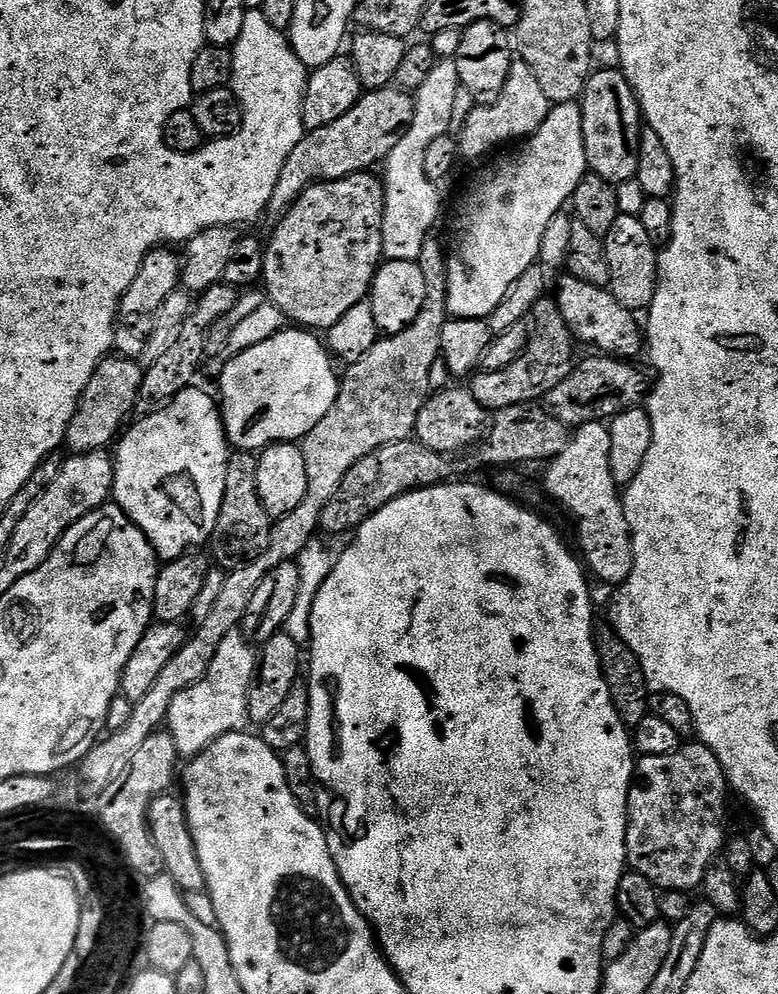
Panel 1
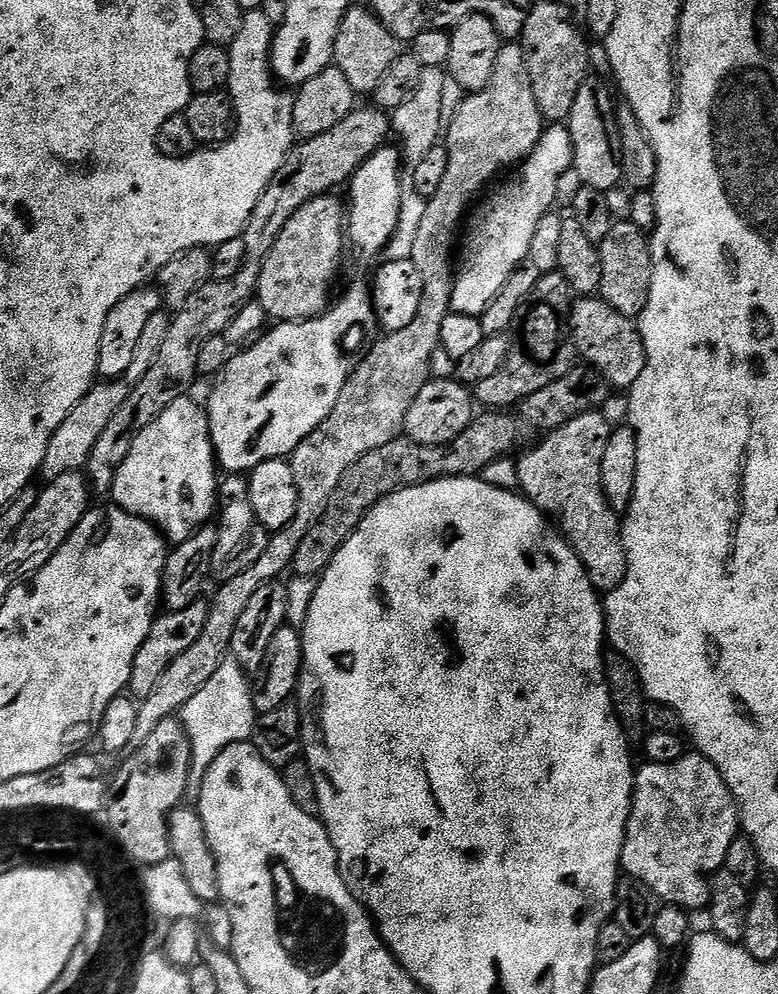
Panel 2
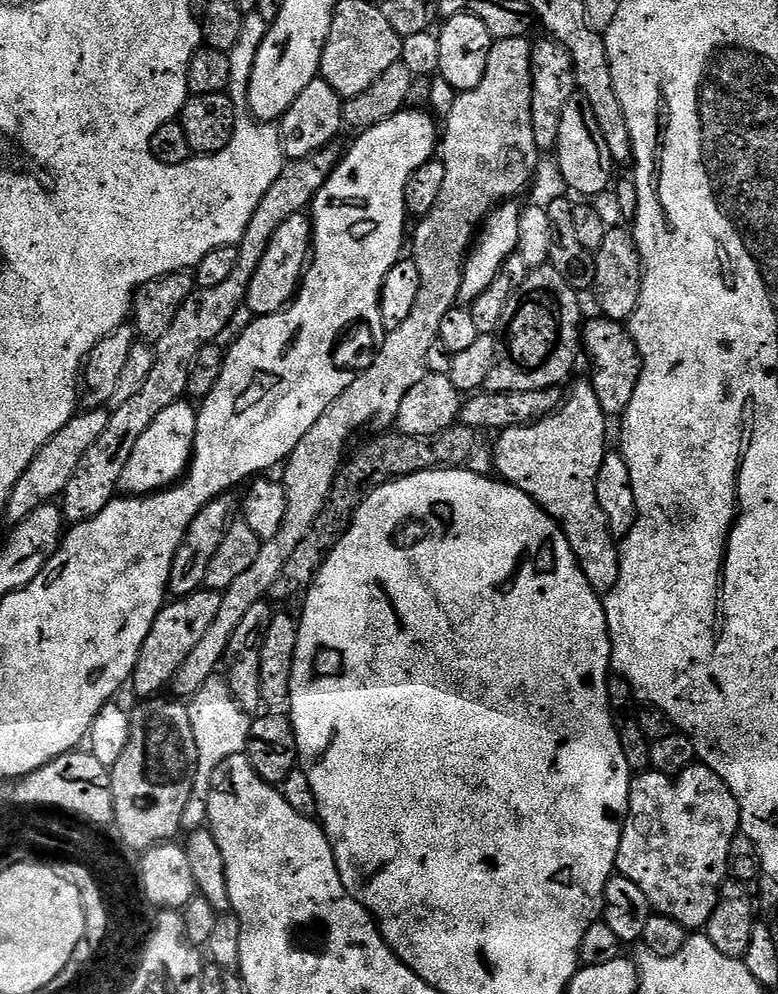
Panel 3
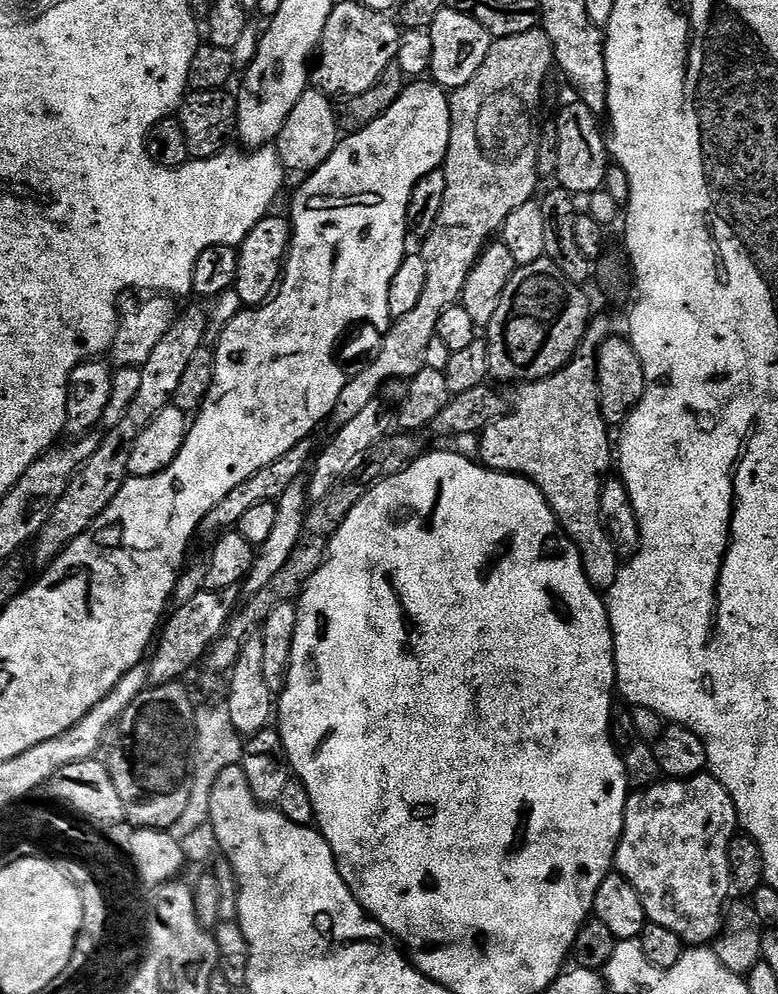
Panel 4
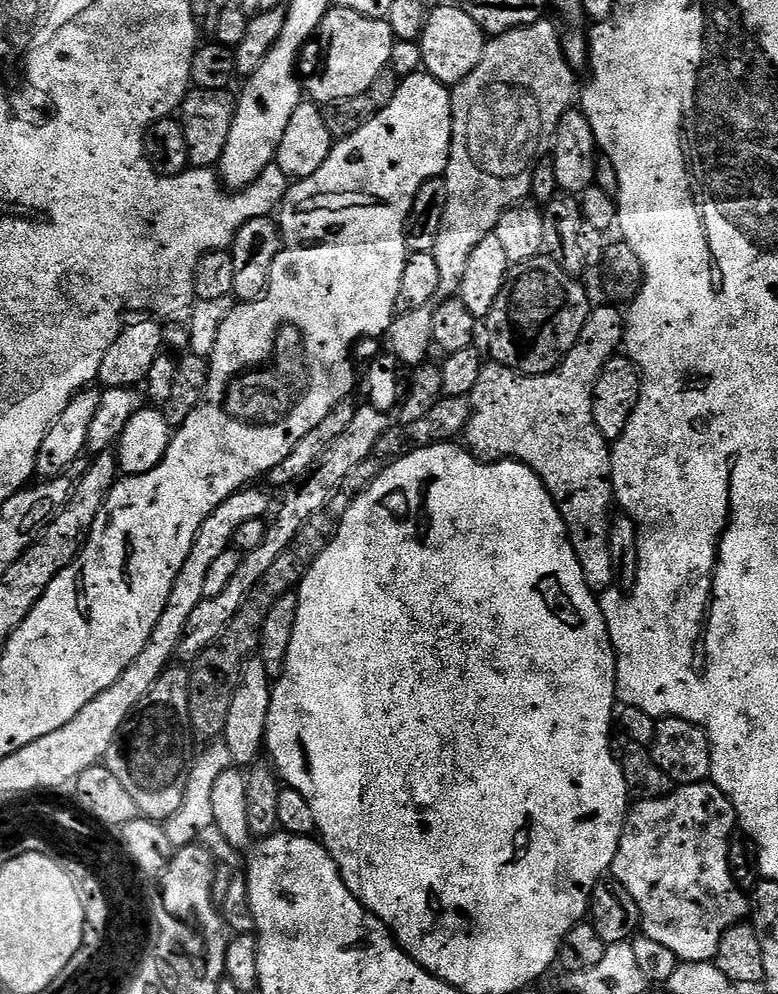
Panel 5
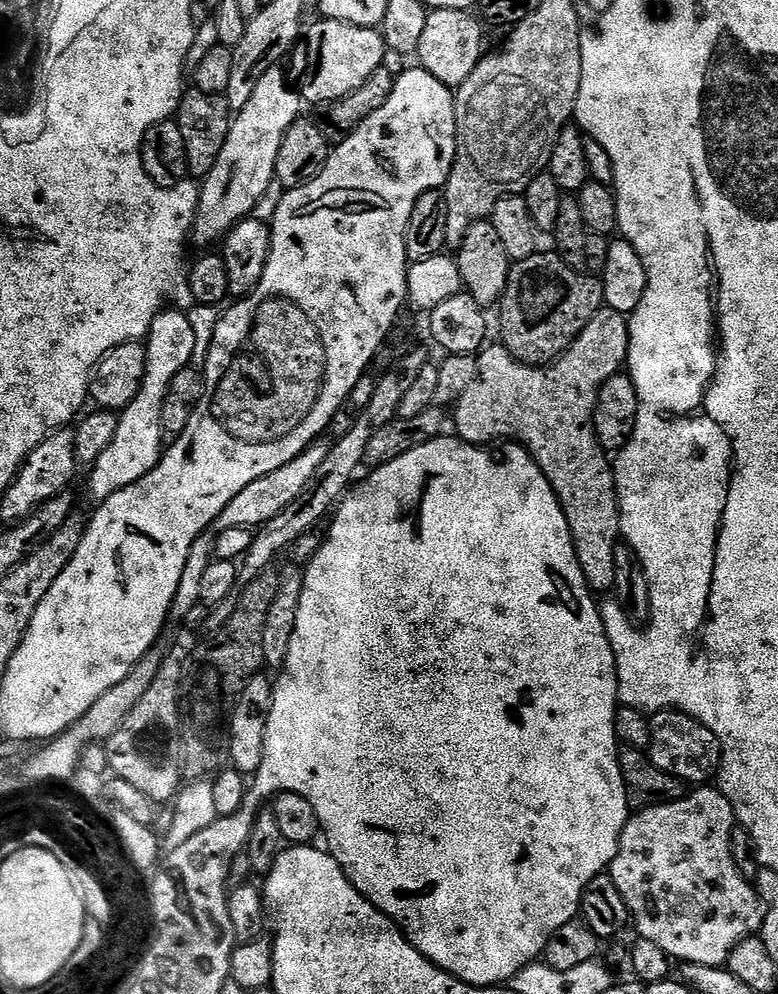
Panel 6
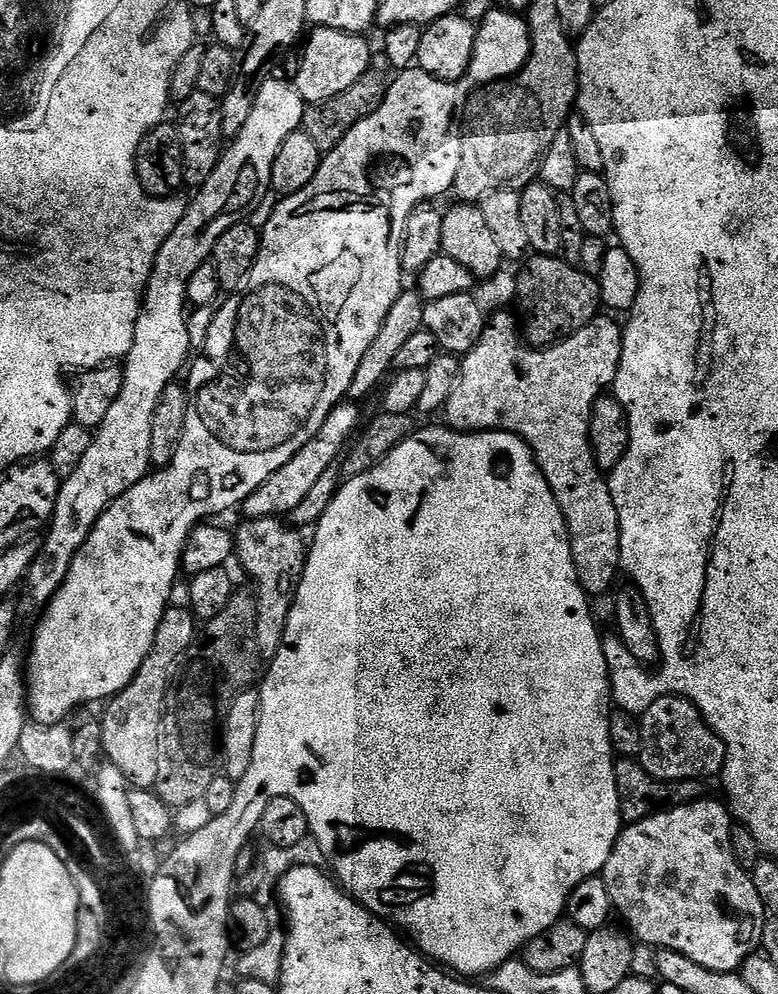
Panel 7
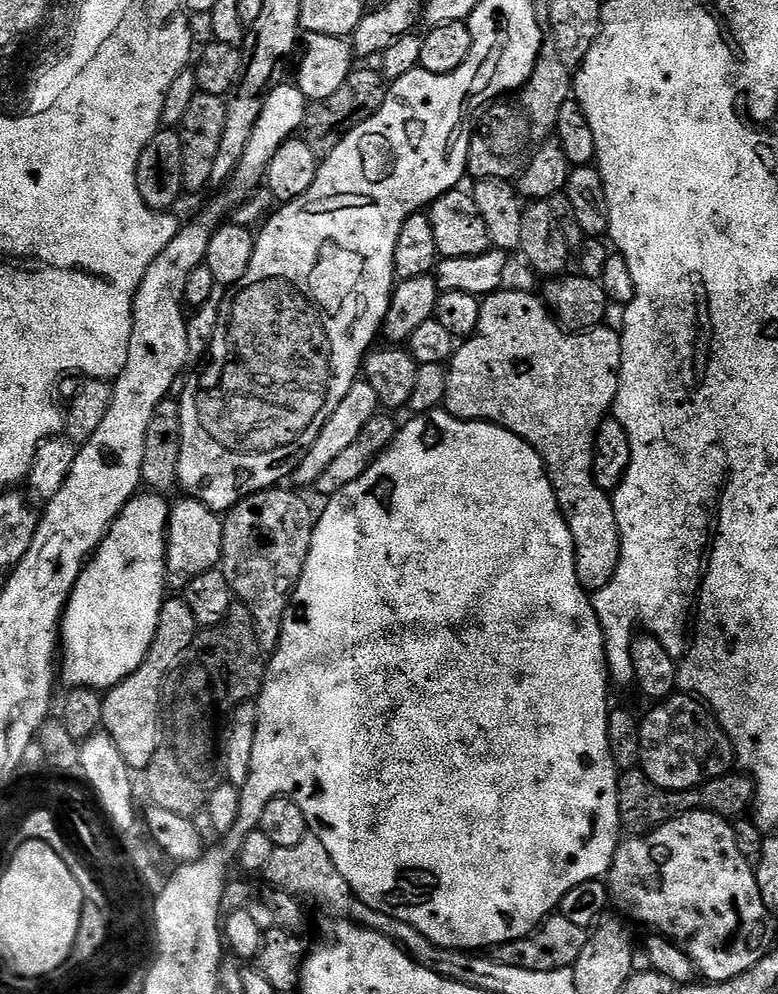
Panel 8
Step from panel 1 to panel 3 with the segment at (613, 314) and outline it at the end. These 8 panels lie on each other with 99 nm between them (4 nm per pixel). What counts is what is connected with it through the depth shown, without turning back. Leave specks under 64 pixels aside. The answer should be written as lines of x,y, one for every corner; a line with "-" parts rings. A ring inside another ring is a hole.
597,315
597,320
592,320
582,328
582,352
588,360
597,368
597,372
590,376
590,383
594,386
598,402
602,406
604,415
609,418
623,417
624,412
630,406
630,398
634,398
634,390
640,381
640,351
634,342
632,333
619,320
610,320
607,316

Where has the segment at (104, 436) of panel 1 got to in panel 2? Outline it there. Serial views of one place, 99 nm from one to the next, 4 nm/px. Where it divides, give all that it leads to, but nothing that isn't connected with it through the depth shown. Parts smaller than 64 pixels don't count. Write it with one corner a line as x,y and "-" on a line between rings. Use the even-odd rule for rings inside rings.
120,378
93,383
92,389
82,398
82,402
78,402
78,406
74,406
74,410
70,410
66,422
62,422
62,426
58,426
58,430
48,443
42,469
43,475
46,474
45,477
55,478
67,472
83,469
87,465
88,456
94,450
94,442
98,442
98,438
102,434
102,430
106,430
110,418
114,418
114,414
118,414
118,410
126,402
130,388
124,383
125,381

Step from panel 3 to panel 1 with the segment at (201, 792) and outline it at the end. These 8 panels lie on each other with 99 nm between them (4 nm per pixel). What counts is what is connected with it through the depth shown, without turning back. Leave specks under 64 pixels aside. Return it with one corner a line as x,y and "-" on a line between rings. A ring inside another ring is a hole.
239,631
222,638
222,646
218,646
218,654
214,654
210,670
206,670
202,679
194,682
194,686
182,690
182,694
170,702
166,730
174,738
177,757
185,761
193,760
218,738
231,732
245,731
249,727
248,691
257,667
257,649

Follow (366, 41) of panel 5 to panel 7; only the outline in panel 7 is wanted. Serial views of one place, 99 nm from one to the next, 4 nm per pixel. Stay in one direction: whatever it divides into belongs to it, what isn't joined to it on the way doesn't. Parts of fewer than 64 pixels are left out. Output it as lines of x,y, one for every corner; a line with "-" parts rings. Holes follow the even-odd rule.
313,27
307,33
304,44
304,57
294,79
294,91
304,99
305,105
323,104
324,101
342,94
349,86
354,86
362,74
373,67
372,48
364,41
363,35
342,30

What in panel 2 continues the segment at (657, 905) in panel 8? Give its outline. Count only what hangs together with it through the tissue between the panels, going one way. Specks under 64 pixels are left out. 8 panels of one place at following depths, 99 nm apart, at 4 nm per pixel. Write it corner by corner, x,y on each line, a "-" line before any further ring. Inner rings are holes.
685,754
678,762
644,762
635,769
632,786
632,809
620,855
621,869
631,879
644,885
657,901
676,904
685,910
707,909
711,898
709,880
723,869
726,850
741,831
740,809
722,774
699,754

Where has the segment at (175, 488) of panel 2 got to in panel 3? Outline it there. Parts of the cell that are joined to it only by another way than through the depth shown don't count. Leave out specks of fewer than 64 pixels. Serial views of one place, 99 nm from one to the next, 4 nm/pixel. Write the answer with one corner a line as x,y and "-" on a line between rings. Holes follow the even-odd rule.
177,406
162,410
138,442
134,442
134,450
130,454
130,462
126,462
126,470
122,470
119,491
134,496
147,496
154,492
175,485
187,473
192,458
192,448
196,444
197,409

